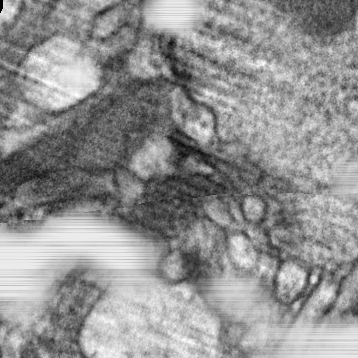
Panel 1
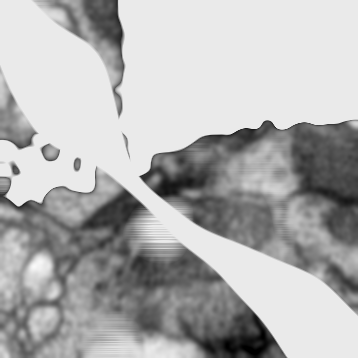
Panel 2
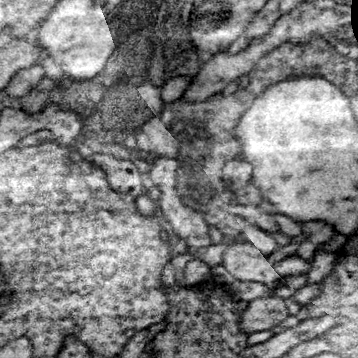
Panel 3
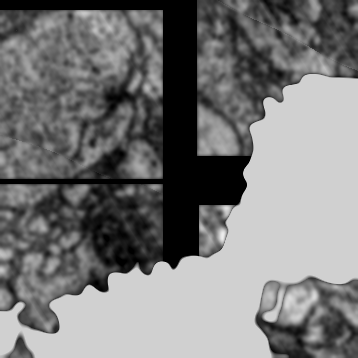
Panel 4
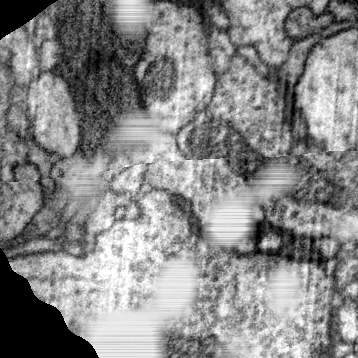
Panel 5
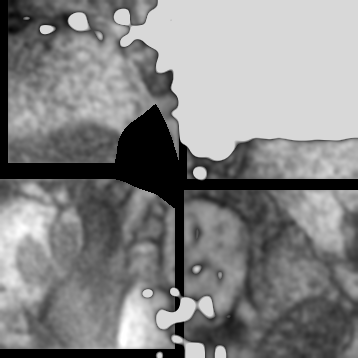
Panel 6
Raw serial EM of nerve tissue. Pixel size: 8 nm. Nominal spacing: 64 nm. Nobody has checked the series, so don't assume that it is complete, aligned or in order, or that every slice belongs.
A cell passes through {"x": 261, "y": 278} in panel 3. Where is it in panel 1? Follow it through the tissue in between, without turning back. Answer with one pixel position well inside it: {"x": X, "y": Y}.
{"x": 241, "y": 250}

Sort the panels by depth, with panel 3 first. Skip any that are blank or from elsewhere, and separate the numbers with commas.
3, 1, 4, 6, 2, 5

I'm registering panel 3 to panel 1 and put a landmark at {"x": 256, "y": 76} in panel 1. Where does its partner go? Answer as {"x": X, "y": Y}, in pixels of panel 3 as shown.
{"x": 69, "y": 227}

